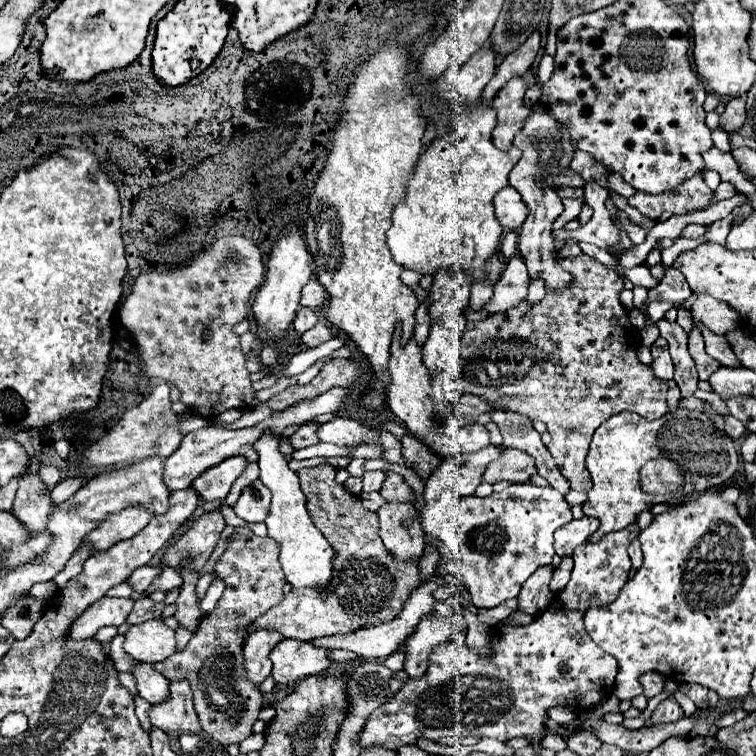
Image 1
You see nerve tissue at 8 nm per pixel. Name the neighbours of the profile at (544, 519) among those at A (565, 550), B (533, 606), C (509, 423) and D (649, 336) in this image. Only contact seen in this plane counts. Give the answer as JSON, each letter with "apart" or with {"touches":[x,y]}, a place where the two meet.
{"A":{"touches":[554,533]},"B":{"touches":[530,576]},"C":{"touches":[557,490]},"D":"apart"}

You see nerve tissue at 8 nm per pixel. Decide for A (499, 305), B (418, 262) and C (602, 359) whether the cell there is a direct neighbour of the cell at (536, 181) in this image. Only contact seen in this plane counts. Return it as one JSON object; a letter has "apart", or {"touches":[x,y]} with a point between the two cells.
{"A":{"touches":[525,264]},"B":{"touches":[512,168]},"C":{"touches":[564,270]}}

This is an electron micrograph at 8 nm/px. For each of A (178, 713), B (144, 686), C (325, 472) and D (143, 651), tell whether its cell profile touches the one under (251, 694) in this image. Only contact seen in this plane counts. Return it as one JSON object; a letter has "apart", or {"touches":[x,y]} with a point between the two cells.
{"A":{"touches":[193,701]},"B":{"touches":[160,673]},"C":{"touches":[263,614]},"D":{"touches":[165,658]}}

